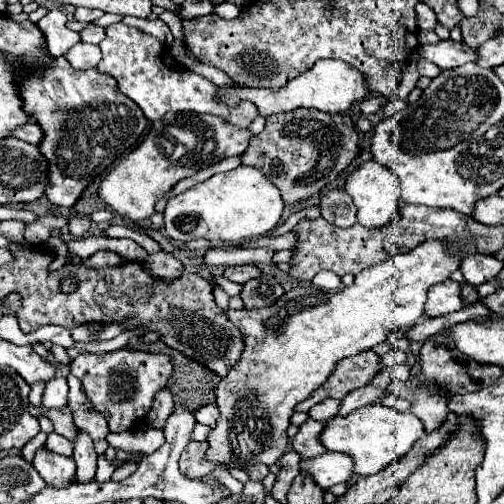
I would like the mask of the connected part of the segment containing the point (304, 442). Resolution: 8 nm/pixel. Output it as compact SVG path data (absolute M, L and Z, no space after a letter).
M308 419L304 425L300 425L300 431L292 439L292 445L296 445L302 451L304 459L314 459L326 453L326 447L320 443L322 429L324 429L324 423L316 419Z

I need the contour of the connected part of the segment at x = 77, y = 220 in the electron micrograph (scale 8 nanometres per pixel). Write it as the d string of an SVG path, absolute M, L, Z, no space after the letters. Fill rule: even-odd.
M72 217L68 227L70 227L72 237L86 237L90 231L90 219L88 217Z

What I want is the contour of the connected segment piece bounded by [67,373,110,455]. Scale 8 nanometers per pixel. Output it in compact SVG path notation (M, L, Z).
M69 373L67 382L69 386L68 407L74 413L74 423L78 429L82 429L84 433L88 433L92 437L96 453L100 455L108 449L108 441L106 441L106 435L110 433L108 421L102 413L94 411L85 395L83 385L77 377Z

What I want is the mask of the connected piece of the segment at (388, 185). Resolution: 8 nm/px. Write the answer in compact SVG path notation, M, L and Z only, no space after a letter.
M368 161L362 167L358 167L356 171L348 173L344 183L346 183L346 193L350 197L354 197L354 205L358 209L356 217L362 227L380 229L384 225L394 223L396 219L400 219L400 215L398 215L398 203L400 203L398 177L390 169L386 169L374 161Z

